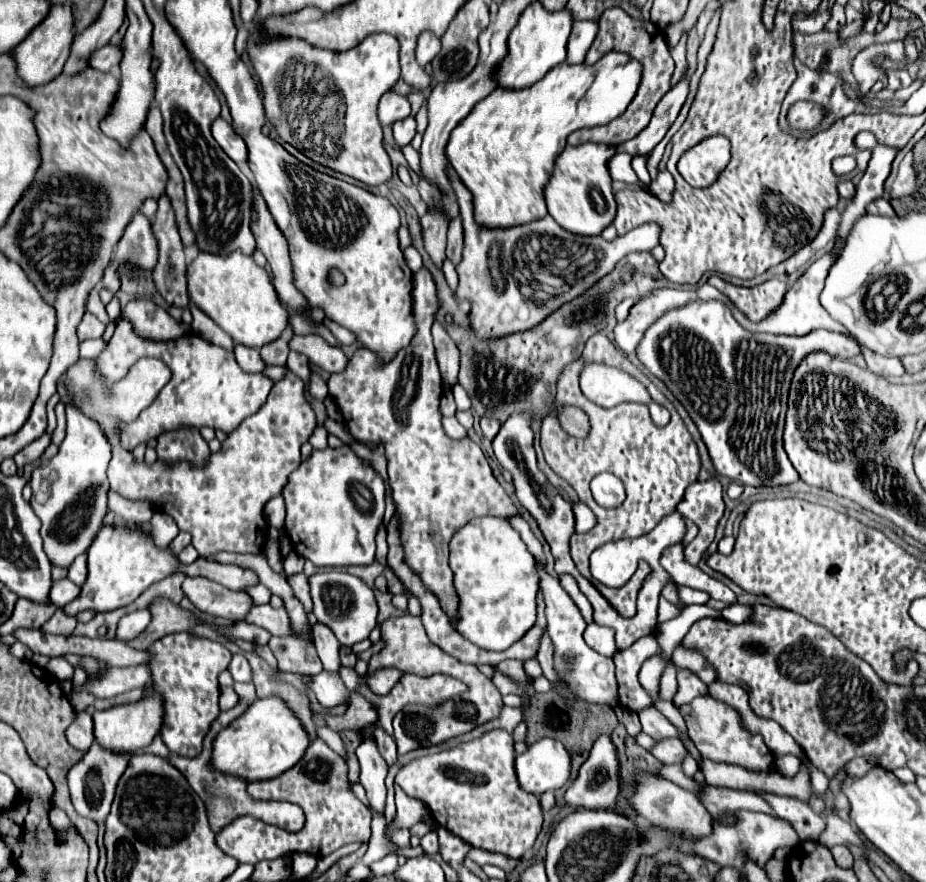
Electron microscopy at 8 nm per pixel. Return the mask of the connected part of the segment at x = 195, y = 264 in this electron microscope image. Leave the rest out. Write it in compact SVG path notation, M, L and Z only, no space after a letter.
M200 251L186 269L190 301L202 309L234 343L246 347L262 347L282 335L288 323L288 311L282 307L270 275L242 251L230 255L214 255Z

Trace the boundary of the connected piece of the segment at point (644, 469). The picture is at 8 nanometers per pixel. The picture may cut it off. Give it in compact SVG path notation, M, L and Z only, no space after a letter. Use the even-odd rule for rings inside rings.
M600 333L592 335L585 344L584 351L579 359L567 365L564 373L560 377L560 383L557 383L557 394L555 397L556 409L554 409L542 421L542 437L540 437L540 447L544 451L546 463L552 467L552 471L556 475L560 475L562 479L566 479L578 493L580 501L586 503L598 517L598 525L584 533L584 535L572 535L570 539L570 553L572 559L578 567L578 571L592 581L600 593L626 617L632 617L636 613L636 593L640 589L640 583L644 581L644 575L648 575L650 565L646 561L640 561L638 571L632 575L630 583L622 585L622 587L606 587L602 583L598 583L592 575L590 575L590 565L588 565L588 557L594 549L598 549L604 543L610 541L620 541L620 539L636 539L648 531L652 531L666 515L670 515L678 501L684 495L684 489L696 481L696 475L700 471L700 457L698 457L698 449L696 443L692 441L686 425L682 423L678 411L674 409L674 405L650 383L650 379L646 375L642 375L620 351L616 351L616 347ZM588 363L599 363L608 365L608 367L616 367L628 375L632 375L634 379L638 379L650 393L654 403L664 405L670 411L670 423L664 425L662 429L654 425L654 421L650 419L650 411L644 403L620 403L612 409L604 409L596 403L592 403L590 399L584 397L582 389L580 389L579 375L582 367ZM572 405L582 409L584 413L588 413L588 421L590 421L590 433L588 437L572 437L562 429L558 421L558 413L562 407ZM600 471L610 471L614 473L626 487L626 499L622 505L618 505L616 509L604 509L600 507L592 493L590 493L590 481L594 475L598 475Z

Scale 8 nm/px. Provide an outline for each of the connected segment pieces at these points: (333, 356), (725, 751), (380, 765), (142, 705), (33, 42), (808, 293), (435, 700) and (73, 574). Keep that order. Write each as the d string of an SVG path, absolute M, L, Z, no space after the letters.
M294 335L288 345L290 349L306 355L312 365L328 373L340 373L348 367L348 357L342 353L342 349L326 343L318 335Z
M704 695L700 699L694 699L692 703L680 705L680 713L686 721L688 735L694 741L696 749L702 753L702 757L718 763L740 765L748 771L768 771L774 767L774 755L768 751L766 743L760 737L748 733L742 727L738 713L726 703L714 701L710 695Z
M364 739L358 745L356 757L360 761L360 783L366 789L368 803L372 805L372 809L376 813L384 815L384 805L386 805L384 779L386 779L386 773L388 773L388 765L384 763L384 759L378 753L372 739Z
M144 697L144 699L140 699L140 703L112 707L108 711L96 711L92 715L92 719L94 719L94 743L106 751L120 753L120 755L138 753L144 747L148 747L152 743L154 735L160 731L162 713L164 711L162 711L160 697Z
M70 3L54 5L50 9L50 13L46 15L46 19L42 23L38 23L28 33L28 37L12 49L10 57L16 63L18 75L26 83L30 83L30 85L44 85L44 83L50 83L52 79L56 79L62 73L62 65L68 59L72 37L74 37L72 35L72 23L74 23L74 19L72 19L72 11L70 11Z
M828 253L826 257L816 259L816 261L808 267L808 271L786 291L786 295L784 295L784 299L782 299L782 305L778 305L766 319L762 319L760 325L750 323L748 319L746 319L742 325L744 325L748 331L762 331L762 333L774 333L774 335L806 335L806 333L810 333L810 331L814 331L814 329L828 329L828 331L842 331L842 333L846 333L846 329L844 329L840 323L836 323L836 321L822 309L822 305L820 305L820 301L818 301L818 295L820 295L820 291L822 291L822 287L824 287L824 279L826 279L828 269L832 267L832 263L834 263L834 259L832 259L830 253Z
M402 675L402 679L392 687L392 691L388 695L376 695L368 685L360 685L356 689L358 695L366 697L374 707L376 707L376 713L378 713L378 727L382 727L388 735L392 735L392 719L394 715L408 703L420 703L420 705L428 705L428 707L438 707L442 703L446 703L448 699L452 699L454 695L462 693L466 687L462 681L450 677L450 675L430 675L430 677L418 677L418 675Z
M78 555L68 567L68 579L76 585L82 585L86 579L86 555Z

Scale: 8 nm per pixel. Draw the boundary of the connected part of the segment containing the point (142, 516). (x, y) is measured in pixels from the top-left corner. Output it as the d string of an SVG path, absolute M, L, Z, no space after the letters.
M112 489L108 491L108 509L116 515L118 521L128 521L138 525L148 525L154 515L154 507L148 501L132 501L118 495Z

